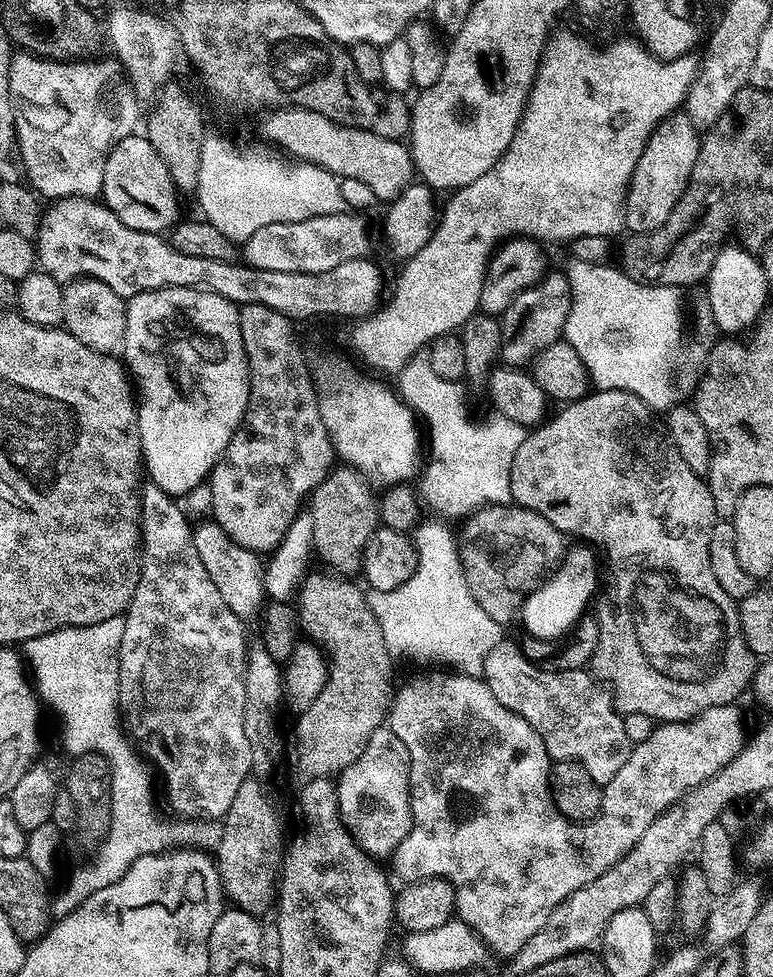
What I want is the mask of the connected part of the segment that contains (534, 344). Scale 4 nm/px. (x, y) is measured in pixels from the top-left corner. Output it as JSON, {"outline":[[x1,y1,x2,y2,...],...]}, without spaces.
{"outline":[[563,271,542,275,536,283,519,292,502,314,500,356,513,366,527,365,536,353,563,337,571,305,572,291,567,275]]}

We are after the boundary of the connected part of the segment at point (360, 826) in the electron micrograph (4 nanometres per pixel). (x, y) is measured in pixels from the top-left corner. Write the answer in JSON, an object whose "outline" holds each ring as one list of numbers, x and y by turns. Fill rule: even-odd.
{"outline":[[382,726,370,734,370,742,366,742,366,750,344,772,339,773,336,780,336,793,338,794,338,810,340,821,351,834,357,847,371,858,391,857,397,844,406,838,412,825,412,807,410,806,410,754,403,744,402,738,392,732,391,727]]}

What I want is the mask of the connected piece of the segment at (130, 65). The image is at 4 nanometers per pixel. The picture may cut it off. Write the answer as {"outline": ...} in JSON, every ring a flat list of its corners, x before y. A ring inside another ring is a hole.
{"outline":[[133,6,114,9,108,16,108,24,106,20,107,43,110,48,112,44,113,50,116,51,115,59,140,102,155,101,159,97,171,81,168,79,172,76,176,55,179,57,182,52,179,31,155,16,157,15,153,11]]}

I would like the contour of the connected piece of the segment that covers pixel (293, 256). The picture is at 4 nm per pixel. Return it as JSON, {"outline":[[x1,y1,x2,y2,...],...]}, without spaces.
{"outline":[[345,210,330,216,319,216,302,222,274,222,270,226,262,226,252,237,243,241,242,256,247,263,262,270,286,270,294,274,318,274,326,270,334,270,334,266,342,266,342,262,359,260,365,257,368,246,368,228,364,225,365,217]]}

